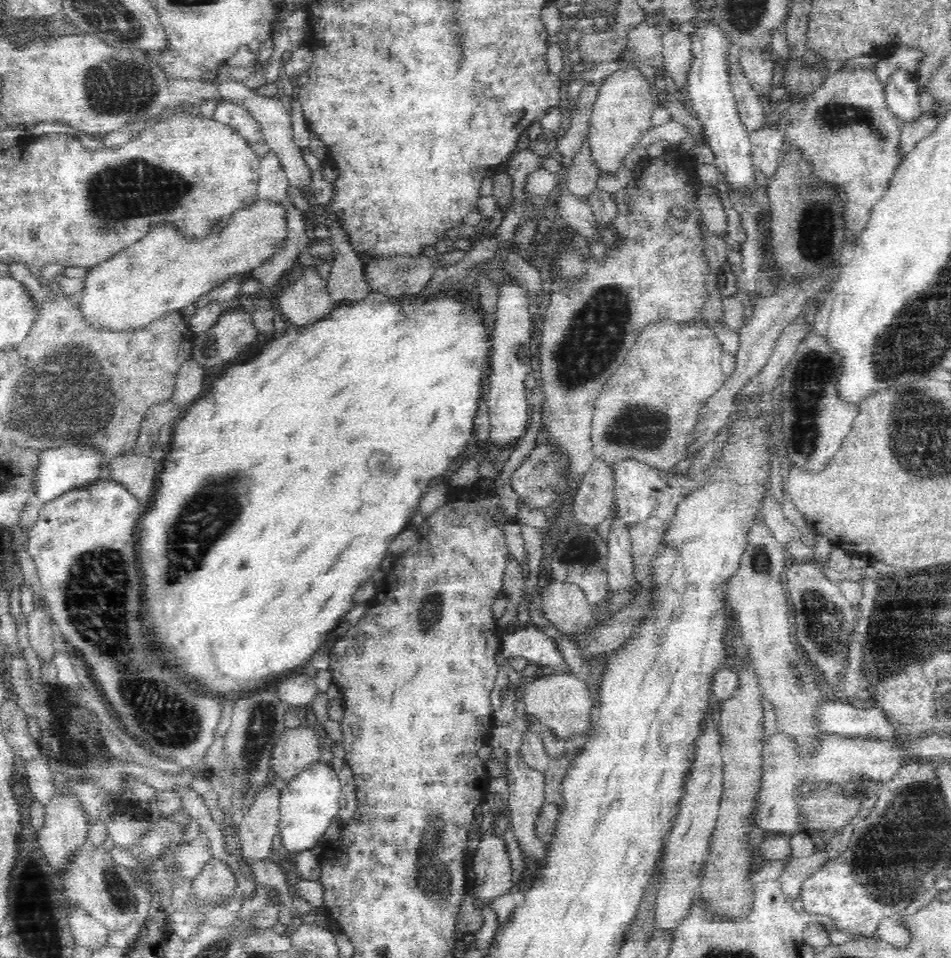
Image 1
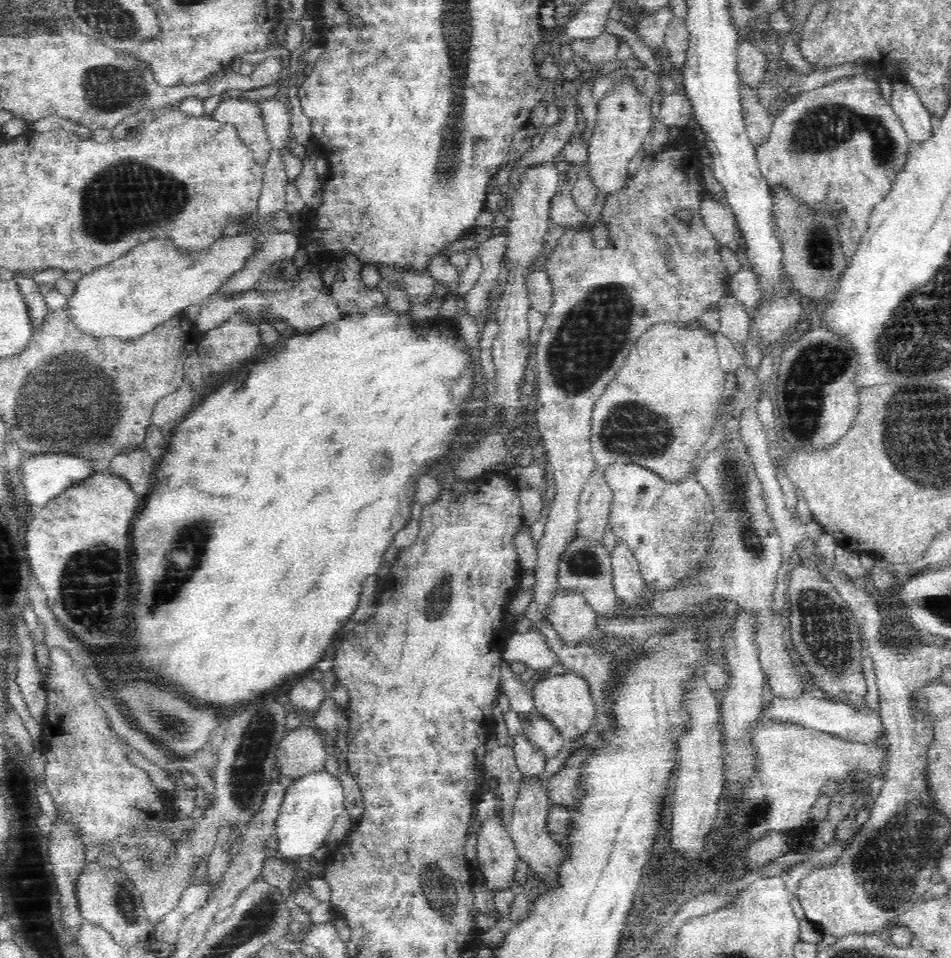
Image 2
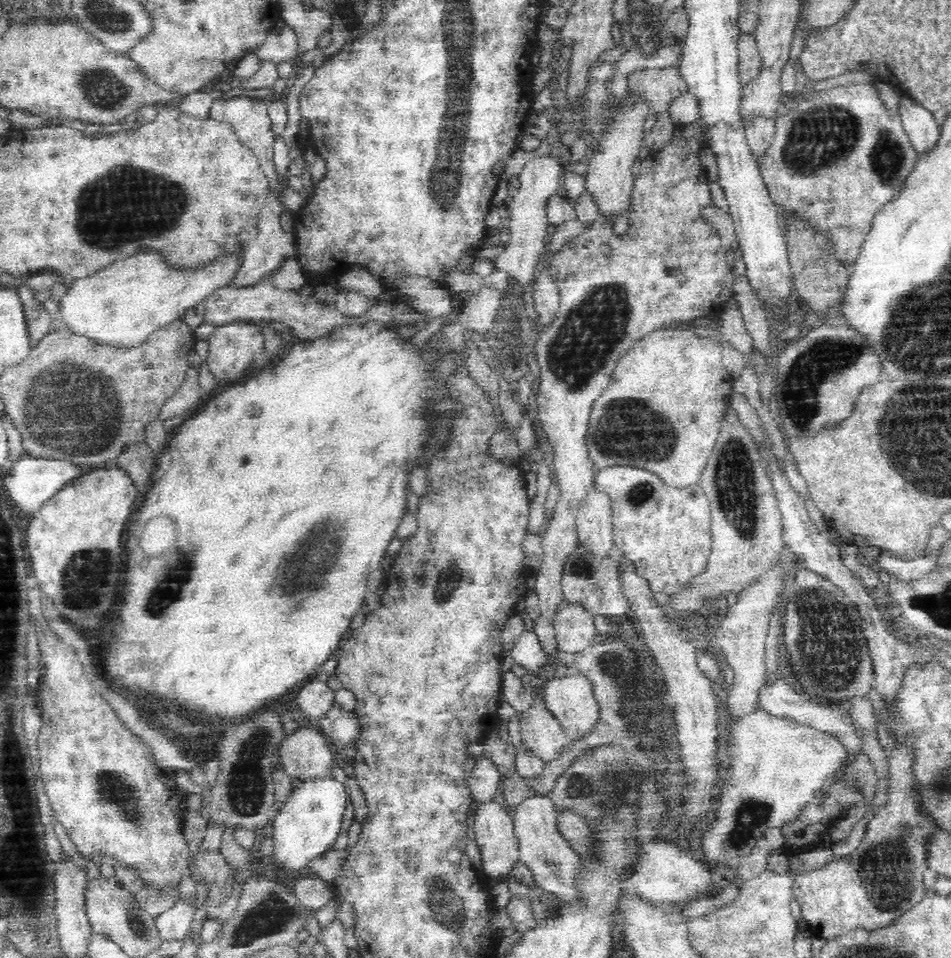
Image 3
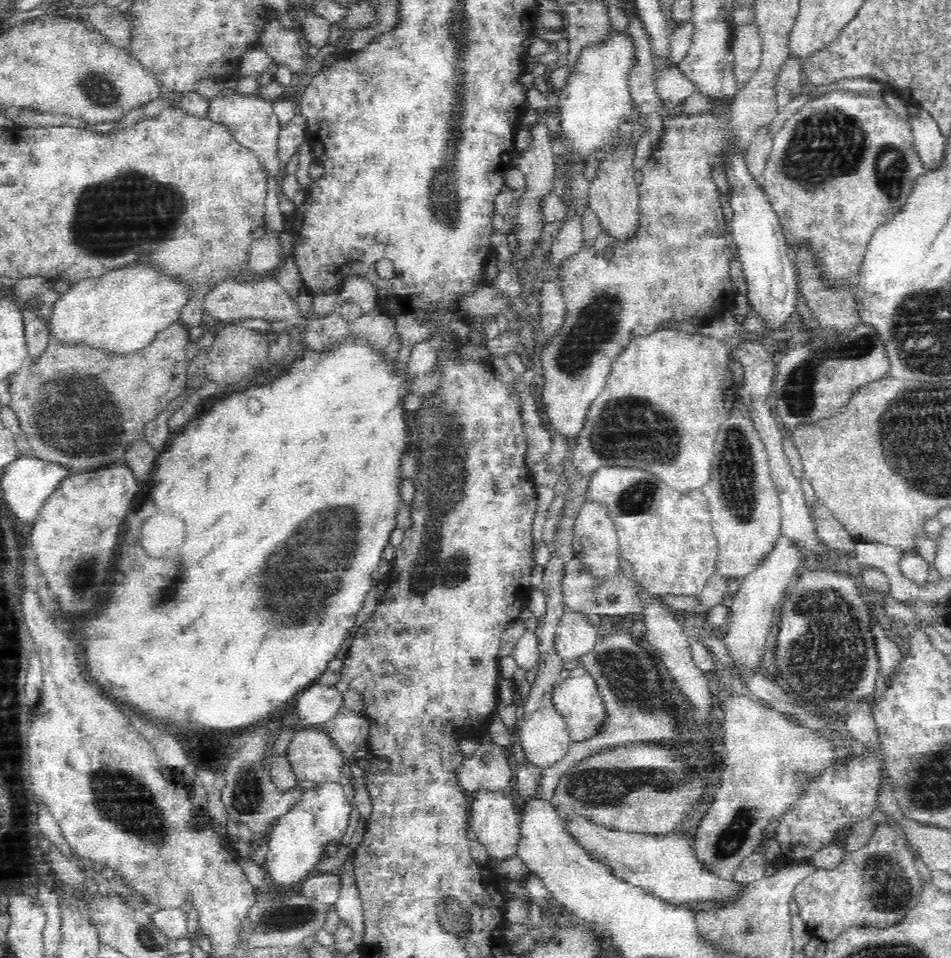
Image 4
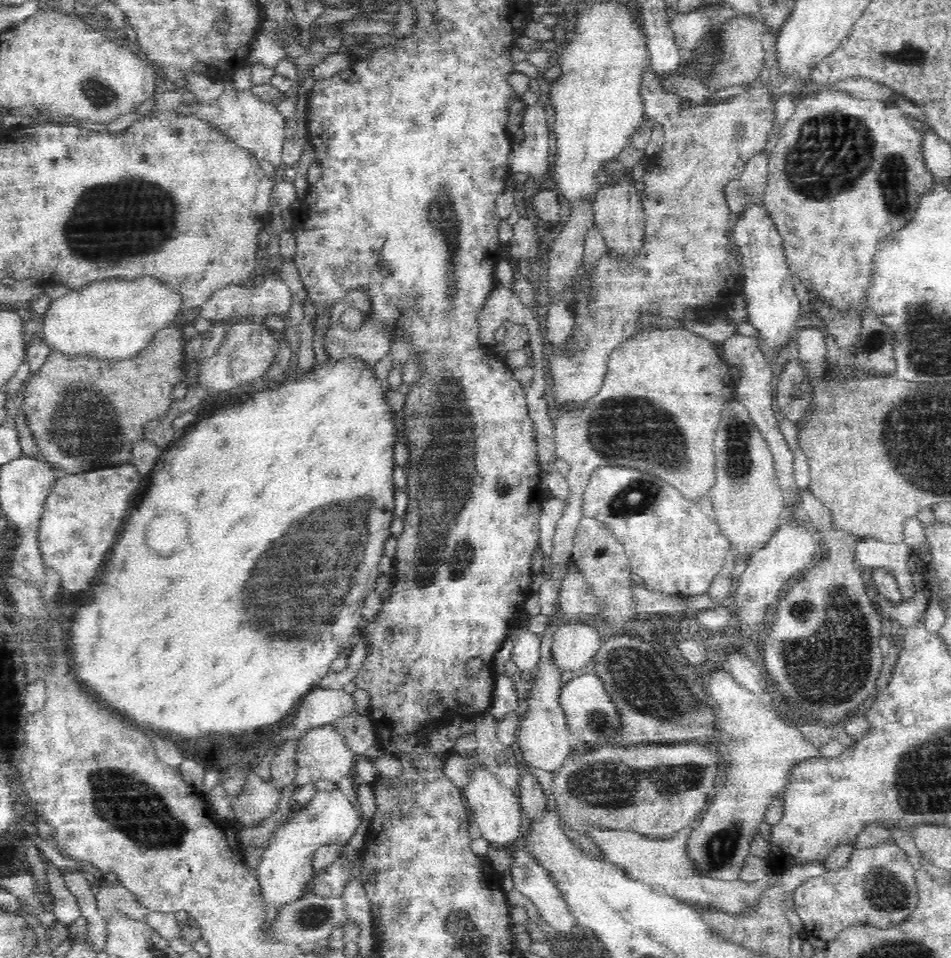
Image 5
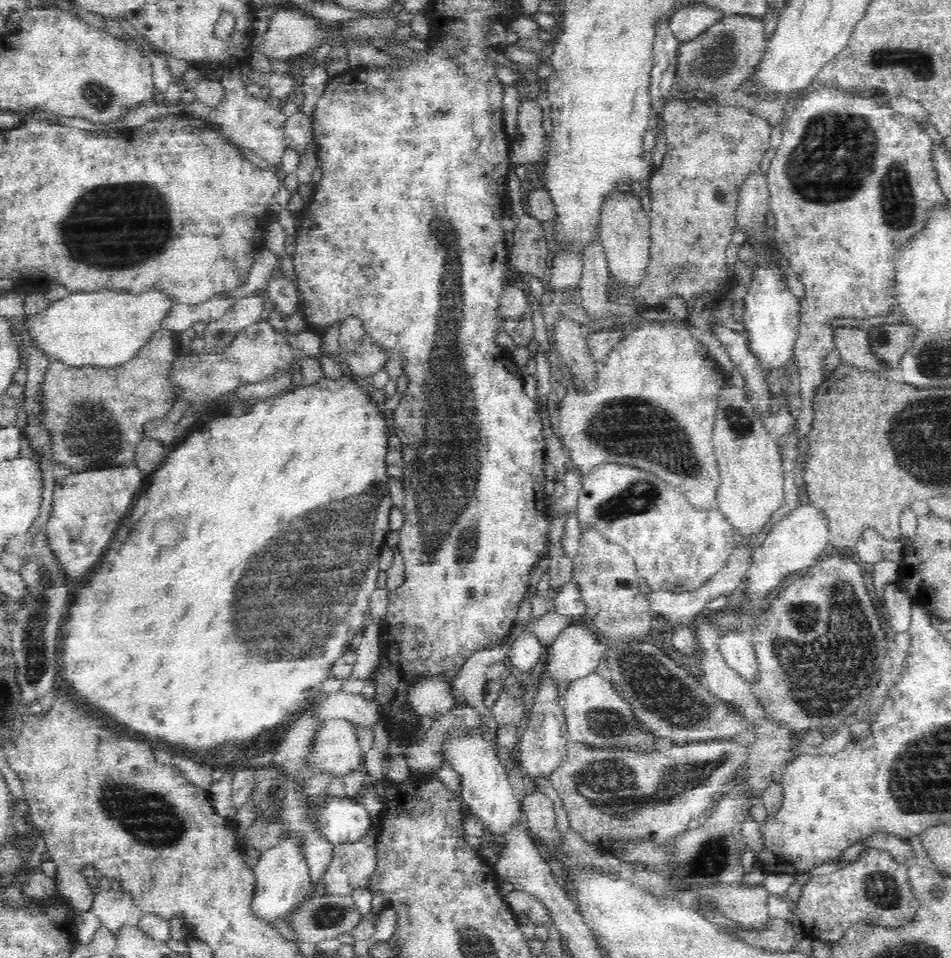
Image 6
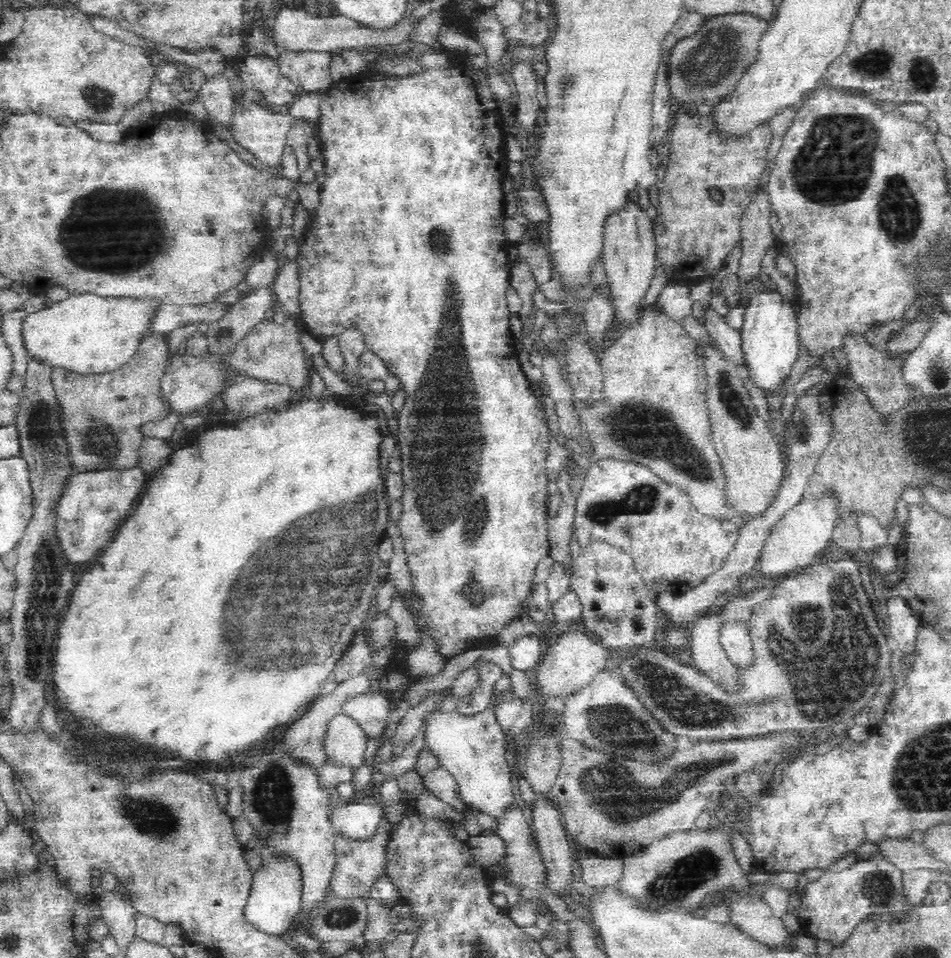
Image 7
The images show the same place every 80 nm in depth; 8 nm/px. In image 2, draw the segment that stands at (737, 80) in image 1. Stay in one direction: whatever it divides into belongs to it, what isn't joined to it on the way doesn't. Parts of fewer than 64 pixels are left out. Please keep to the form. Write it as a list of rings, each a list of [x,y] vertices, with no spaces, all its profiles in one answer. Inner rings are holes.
[[[744,81],[739,84],[740,104],[745,127],[754,146],[759,145],[769,133],[772,126],[772,118],[768,114],[768,108],[762,105],[758,91]]]

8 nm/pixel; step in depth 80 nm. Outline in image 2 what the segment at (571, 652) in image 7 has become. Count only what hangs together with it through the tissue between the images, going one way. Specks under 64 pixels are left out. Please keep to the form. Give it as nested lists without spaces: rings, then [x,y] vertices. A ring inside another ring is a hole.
[[[558,586],[545,612],[546,618],[552,623],[554,634],[570,645],[585,642],[596,627],[597,614],[586,601],[584,593],[578,589],[568,591]]]

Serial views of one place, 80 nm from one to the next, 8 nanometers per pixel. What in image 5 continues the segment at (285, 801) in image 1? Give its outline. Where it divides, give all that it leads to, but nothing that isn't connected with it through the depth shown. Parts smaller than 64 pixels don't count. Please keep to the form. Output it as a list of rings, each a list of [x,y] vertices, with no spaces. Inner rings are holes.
[[[338,785],[334,790],[316,791],[300,812],[286,815],[268,842],[255,875],[261,886],[264,905],[274,907],[300,898],[314,878],[314,854],[320,846],[346,845],[362,822],[360,809],[356,809]]]

